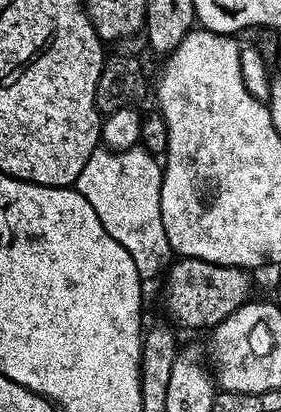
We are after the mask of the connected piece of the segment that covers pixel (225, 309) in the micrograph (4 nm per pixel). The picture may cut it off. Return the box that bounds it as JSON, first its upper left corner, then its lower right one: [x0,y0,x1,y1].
[163,257,253,331]

